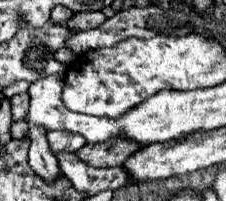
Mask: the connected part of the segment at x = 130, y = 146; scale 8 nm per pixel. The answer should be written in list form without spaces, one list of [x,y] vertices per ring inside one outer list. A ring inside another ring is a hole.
[[[113,138],[103,144],[85,144],[81,150],[77,150],[77,158],[89,166],[111,168],[121,166],[135,150],[139,150],[139,144],[125,138]]]

